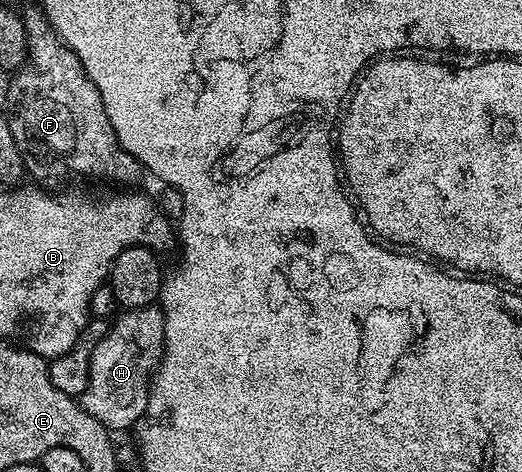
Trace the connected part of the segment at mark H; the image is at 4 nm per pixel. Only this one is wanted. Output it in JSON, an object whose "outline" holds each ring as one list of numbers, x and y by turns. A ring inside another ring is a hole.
{"outline":[[160,306,138,307,126,310,121,314,116,316,117,324,114,322,110,326,109,332,95,345,93,356,89,359,87,389,79,396,79,402,85,411,91,413,91,417,95,417,95,421,99,421,113,433,125,431,129,426,132,428,145,418,151,373,156,372,165,346,165,312,161,310]]}

